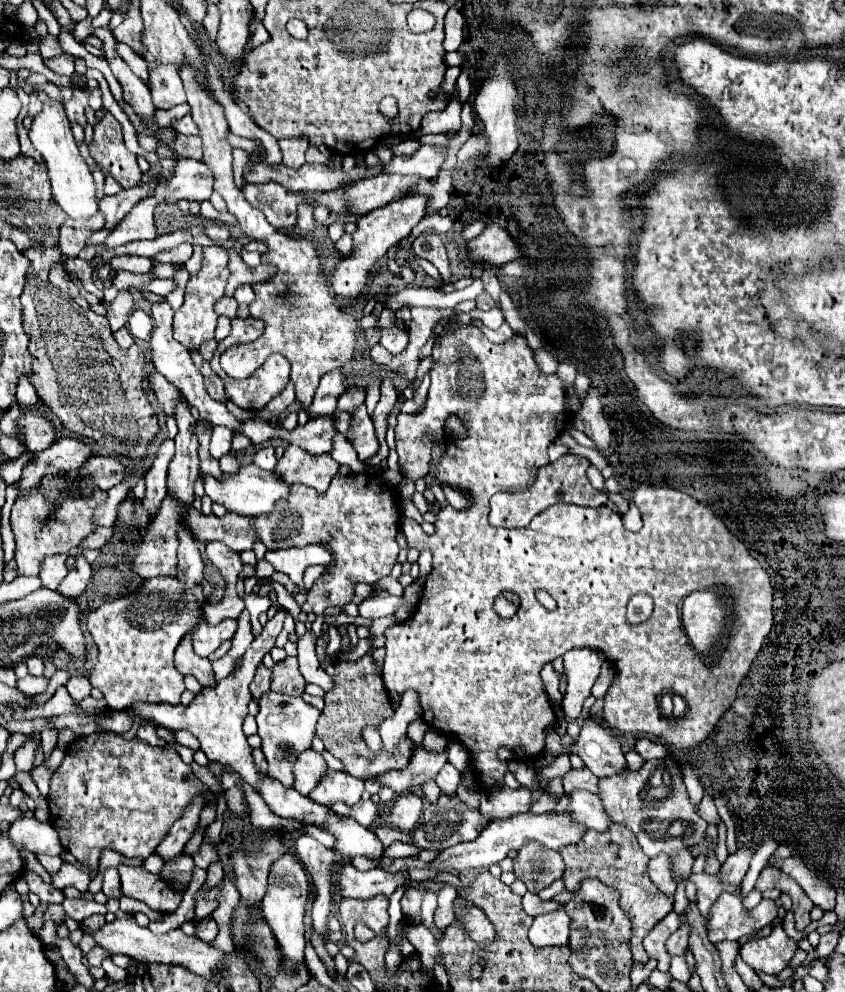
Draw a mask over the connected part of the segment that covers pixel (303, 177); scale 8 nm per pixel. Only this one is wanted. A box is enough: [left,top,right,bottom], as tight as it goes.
[247,160,371,192]

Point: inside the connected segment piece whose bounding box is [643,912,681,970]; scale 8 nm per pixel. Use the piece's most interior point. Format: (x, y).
(655, 941)

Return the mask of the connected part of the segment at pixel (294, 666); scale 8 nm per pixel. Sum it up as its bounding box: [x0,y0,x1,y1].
[271,656,306,696]

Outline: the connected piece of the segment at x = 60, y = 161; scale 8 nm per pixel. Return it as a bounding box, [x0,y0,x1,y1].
[29,98,99,218]

